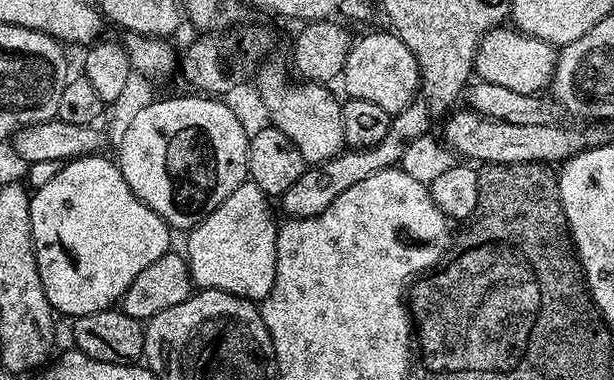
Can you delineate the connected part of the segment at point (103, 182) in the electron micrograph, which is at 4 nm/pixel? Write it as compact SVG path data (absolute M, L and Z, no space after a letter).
M105 156L68 160L46 186L35 189L30 196L38 278L42 278L42 290L50 306L64 318L113 307L126 294L130 282L170 250L173 233L168 223L126 186L119 163Z

